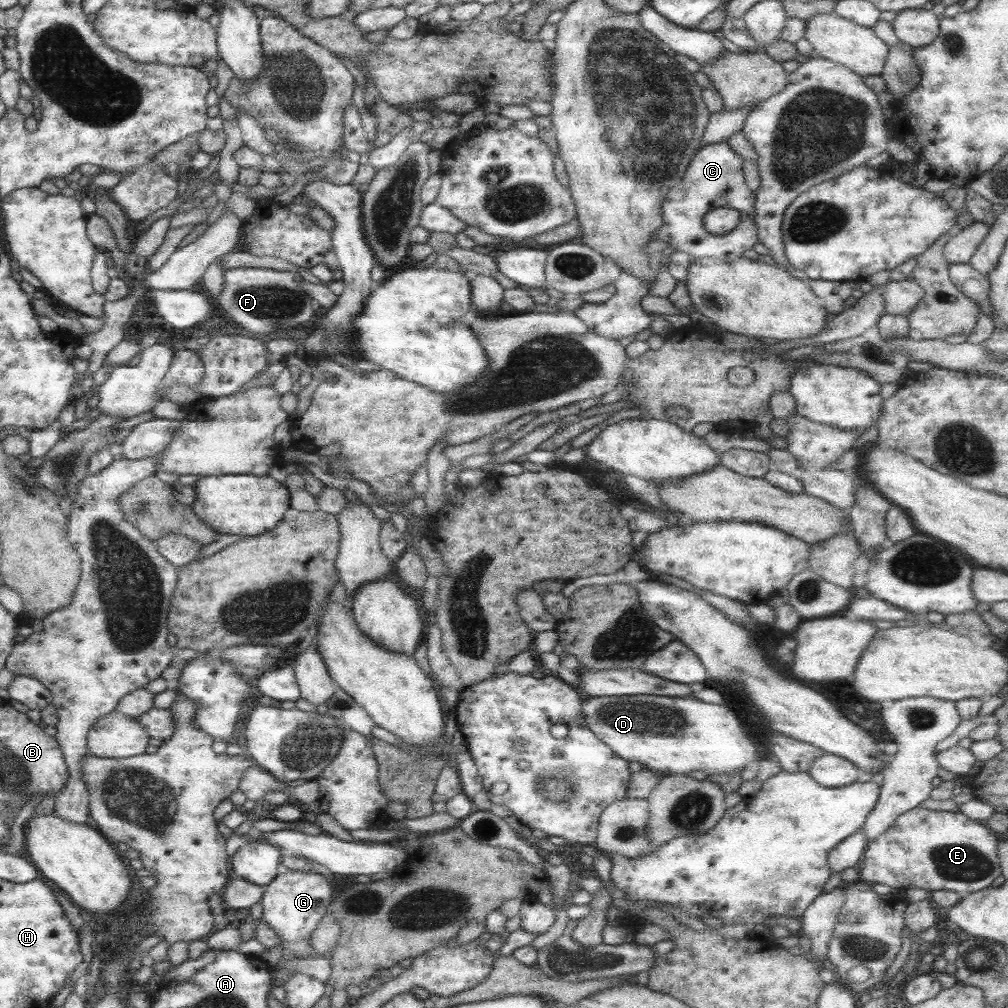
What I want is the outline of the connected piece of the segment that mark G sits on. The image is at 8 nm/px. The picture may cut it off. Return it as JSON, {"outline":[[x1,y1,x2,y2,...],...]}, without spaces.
{"outline":[[281,870,264,886,259,899,261,918,275,932,282,950,291,952,297,959,314,956,313,948,309,947,309,934,317,928,323,915,329,914,334,892,330,882,315,871]]}

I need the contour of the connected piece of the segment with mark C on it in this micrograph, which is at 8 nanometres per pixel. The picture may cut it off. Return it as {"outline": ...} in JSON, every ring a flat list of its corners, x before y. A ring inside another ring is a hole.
{"outline":[[719,142,699,147,689,159,680,179,667,189,660,204,661,224,652,232,652,238,665,242,675,252,685,253,689,262,698,258,733,260,757,242,754,221,754,194,745,184,743,160,727,143],[714,208,736,210,742,217,742,225,735,233,712,235,703,228,702,218]]}

